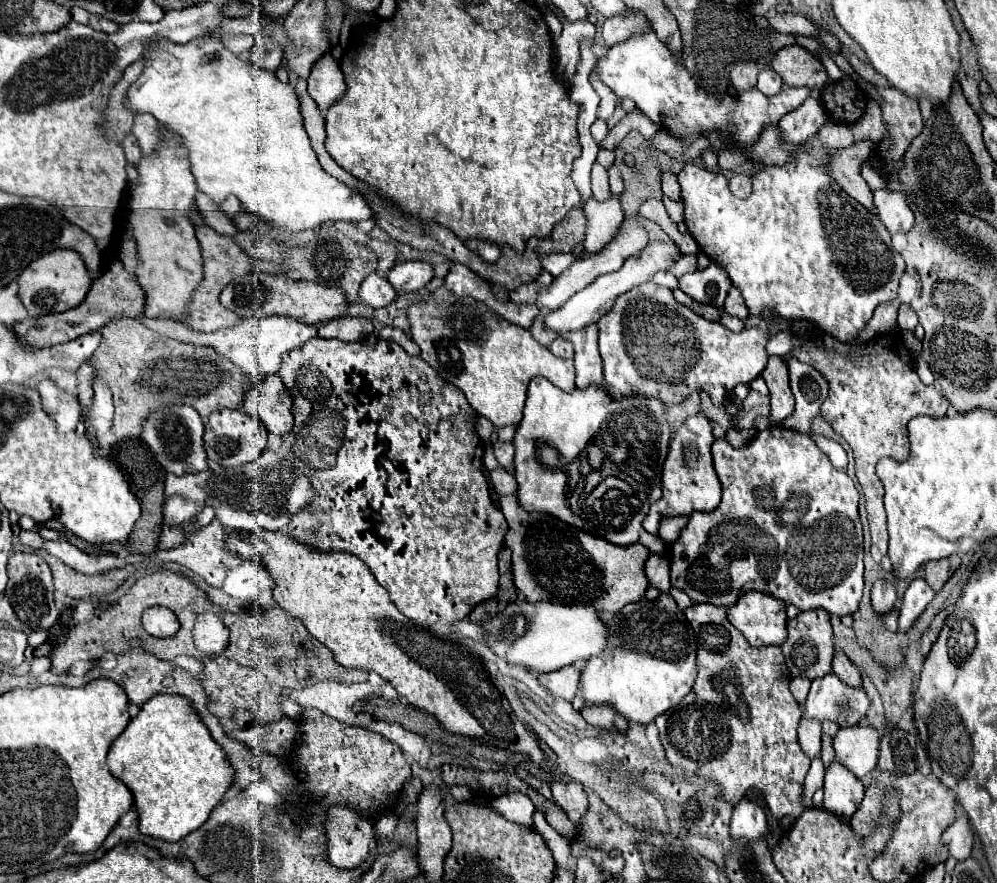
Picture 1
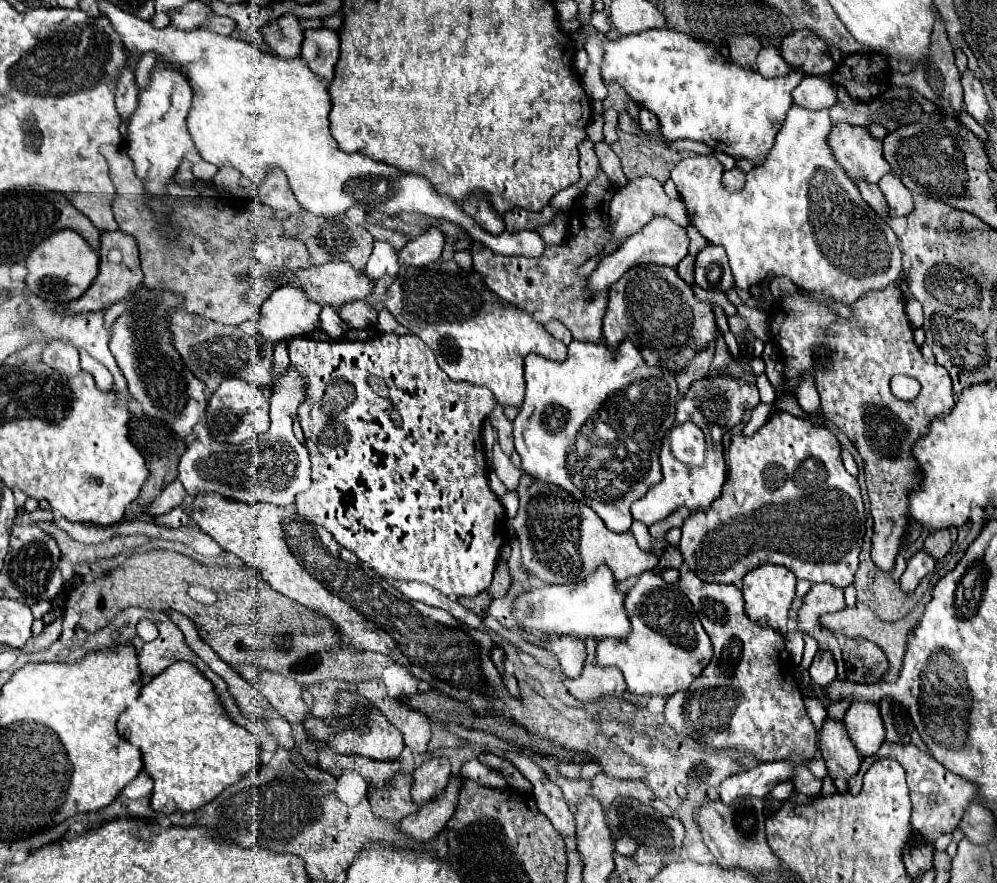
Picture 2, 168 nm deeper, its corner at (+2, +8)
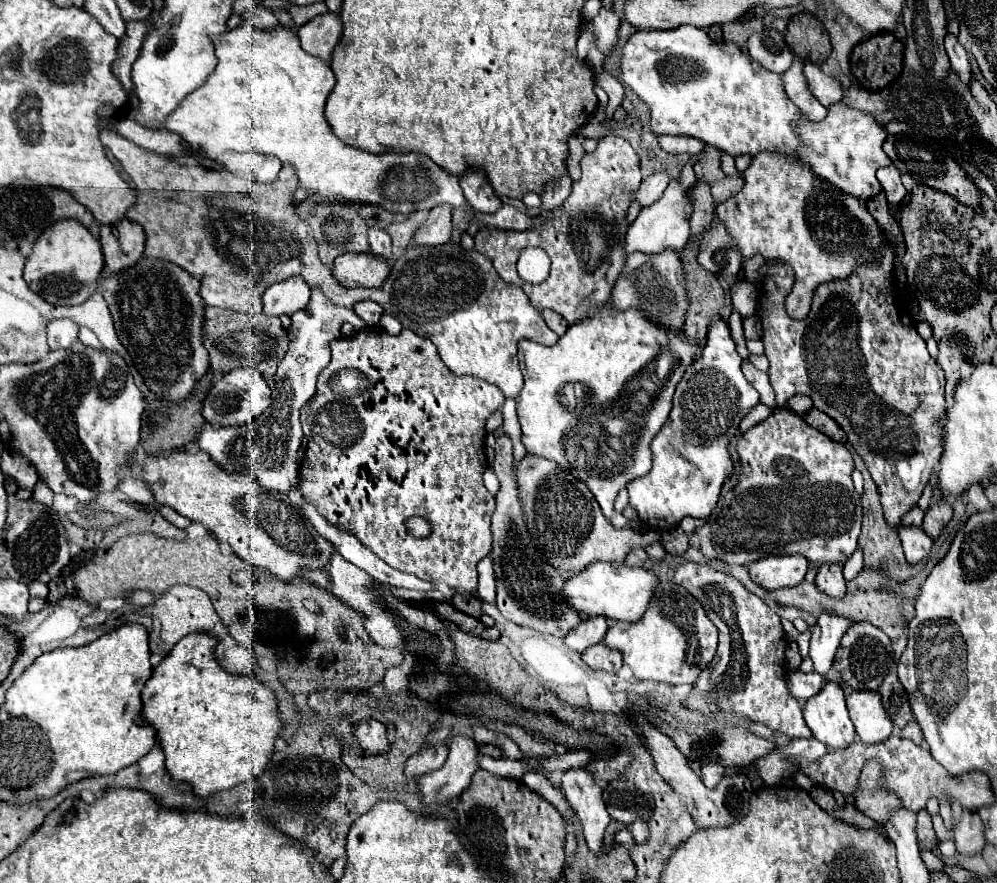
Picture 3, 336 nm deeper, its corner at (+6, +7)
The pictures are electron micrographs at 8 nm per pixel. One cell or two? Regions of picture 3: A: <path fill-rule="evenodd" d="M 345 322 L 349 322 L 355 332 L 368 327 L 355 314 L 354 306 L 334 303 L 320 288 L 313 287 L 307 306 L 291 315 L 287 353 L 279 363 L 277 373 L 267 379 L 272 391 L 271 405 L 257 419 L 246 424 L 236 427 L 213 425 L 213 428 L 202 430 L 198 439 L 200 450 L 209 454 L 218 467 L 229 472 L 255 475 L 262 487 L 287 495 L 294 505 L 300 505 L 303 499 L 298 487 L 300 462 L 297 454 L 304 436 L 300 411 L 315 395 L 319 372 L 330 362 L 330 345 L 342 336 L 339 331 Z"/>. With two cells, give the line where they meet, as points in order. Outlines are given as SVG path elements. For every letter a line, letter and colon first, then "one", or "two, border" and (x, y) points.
A: one

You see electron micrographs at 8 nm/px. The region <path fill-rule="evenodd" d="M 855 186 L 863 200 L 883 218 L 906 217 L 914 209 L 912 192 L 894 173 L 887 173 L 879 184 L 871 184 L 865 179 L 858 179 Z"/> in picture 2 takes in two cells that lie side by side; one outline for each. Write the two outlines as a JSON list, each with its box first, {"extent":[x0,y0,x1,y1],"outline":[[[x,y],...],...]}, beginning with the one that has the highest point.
[{"extent":[879,173,914,218],"outline":[[[887,173],[879,180],[880,187],[887,205],[889,206],[888,218],[909,216],[914,209],[912,192],[894,173]]]},{"extent":[855,179,889,218],"outline":[[[858,179],[855,182],[855,186],[858,187],[859,193],[863,200],[875,210],[880,217],[888,218],[889,206],[885,200],[885,196],[881,191],[878,184],[871,184],[865,179]]]}]

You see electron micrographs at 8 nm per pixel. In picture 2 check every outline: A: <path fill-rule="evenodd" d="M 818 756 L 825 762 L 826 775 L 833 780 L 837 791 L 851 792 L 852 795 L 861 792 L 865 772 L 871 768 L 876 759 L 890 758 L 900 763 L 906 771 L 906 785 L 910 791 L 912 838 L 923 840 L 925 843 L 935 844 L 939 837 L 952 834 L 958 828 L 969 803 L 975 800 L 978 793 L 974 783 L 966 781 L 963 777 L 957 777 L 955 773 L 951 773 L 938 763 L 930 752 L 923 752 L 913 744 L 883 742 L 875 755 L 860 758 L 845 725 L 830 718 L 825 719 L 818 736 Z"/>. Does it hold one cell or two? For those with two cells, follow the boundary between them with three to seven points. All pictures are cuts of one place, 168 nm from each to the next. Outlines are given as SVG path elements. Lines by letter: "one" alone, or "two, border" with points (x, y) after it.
A: two, border (862, 758), (857, 772), (847, 781), (848, 791)

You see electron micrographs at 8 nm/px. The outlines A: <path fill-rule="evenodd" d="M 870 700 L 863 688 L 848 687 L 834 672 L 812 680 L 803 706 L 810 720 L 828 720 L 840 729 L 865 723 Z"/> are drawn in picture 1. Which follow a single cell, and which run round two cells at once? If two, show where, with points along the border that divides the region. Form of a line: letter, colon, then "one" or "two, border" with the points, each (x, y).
A: one

